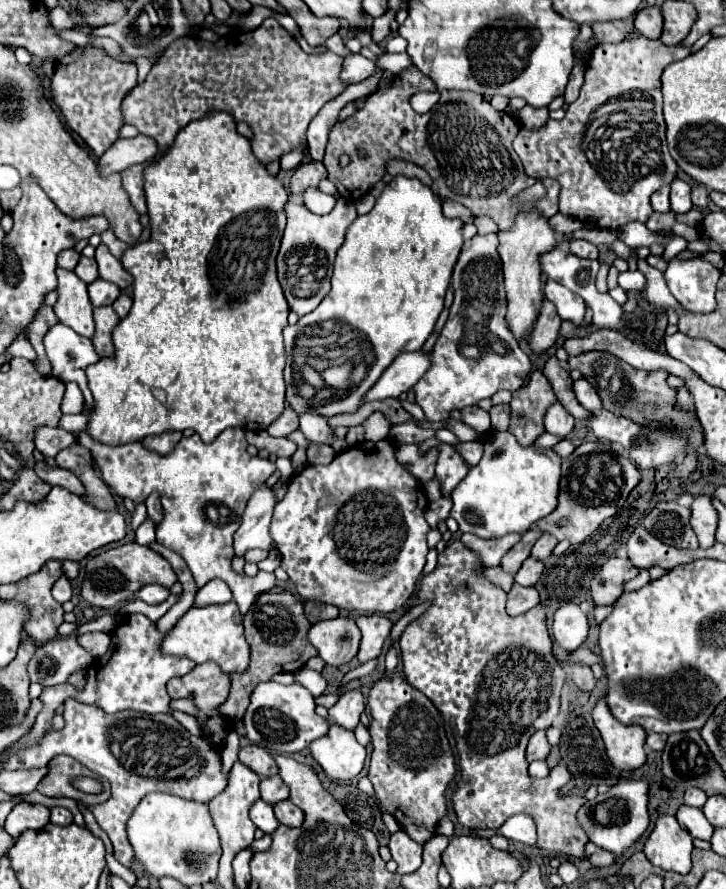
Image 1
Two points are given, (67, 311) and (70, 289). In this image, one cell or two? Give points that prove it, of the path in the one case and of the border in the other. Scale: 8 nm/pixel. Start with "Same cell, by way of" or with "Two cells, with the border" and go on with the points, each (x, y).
Same cell, by way of (71, 301)

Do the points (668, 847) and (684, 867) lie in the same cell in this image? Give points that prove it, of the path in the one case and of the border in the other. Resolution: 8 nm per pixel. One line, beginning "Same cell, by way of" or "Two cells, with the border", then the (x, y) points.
Same cell, by way of (680, 855)

